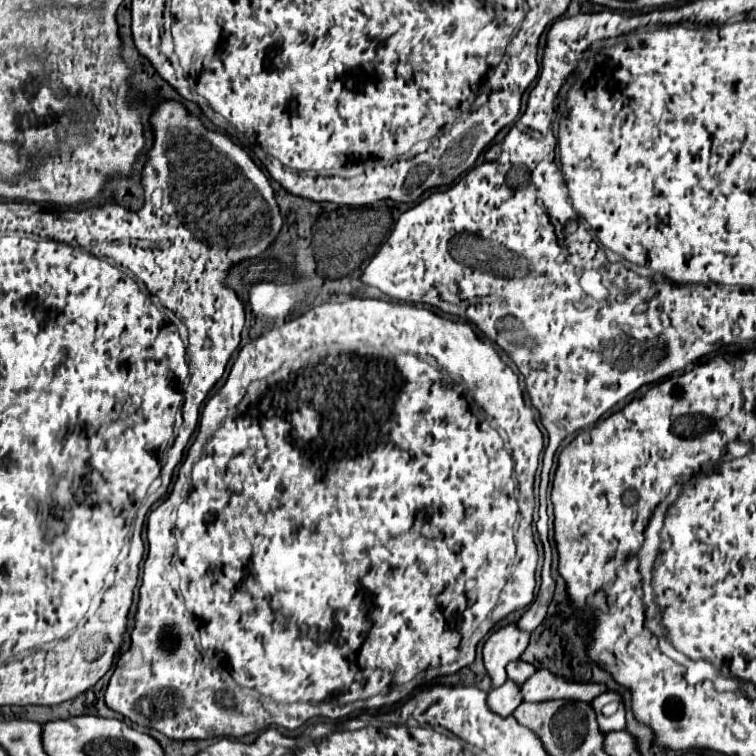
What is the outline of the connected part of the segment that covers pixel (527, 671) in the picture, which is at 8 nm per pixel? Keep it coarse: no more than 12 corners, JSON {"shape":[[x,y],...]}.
{"shape":[[525,661],[507,665],[507,679],[523,685],[535,673]]}

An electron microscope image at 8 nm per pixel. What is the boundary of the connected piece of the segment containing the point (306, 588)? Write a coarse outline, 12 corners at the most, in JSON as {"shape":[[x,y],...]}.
{"shape":[[467,319],[247,343],[105,705],[295,731],[533,601],[543,435]]}

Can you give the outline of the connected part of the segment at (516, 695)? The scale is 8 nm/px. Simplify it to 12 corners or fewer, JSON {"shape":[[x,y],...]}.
{"shape":[[511,681],[487,693],[487,707],[509,717],[521,705],[521,691]]}

